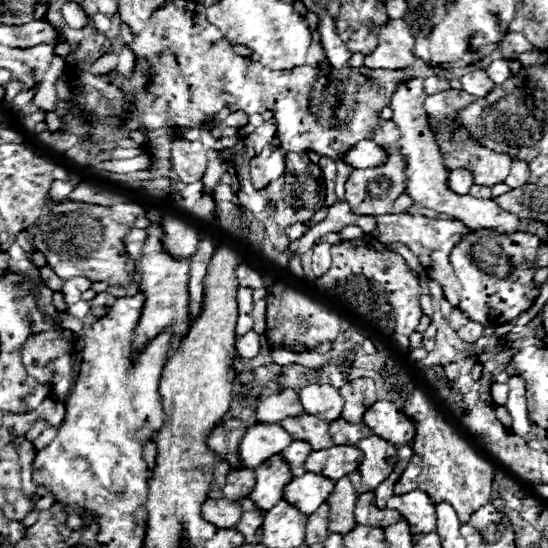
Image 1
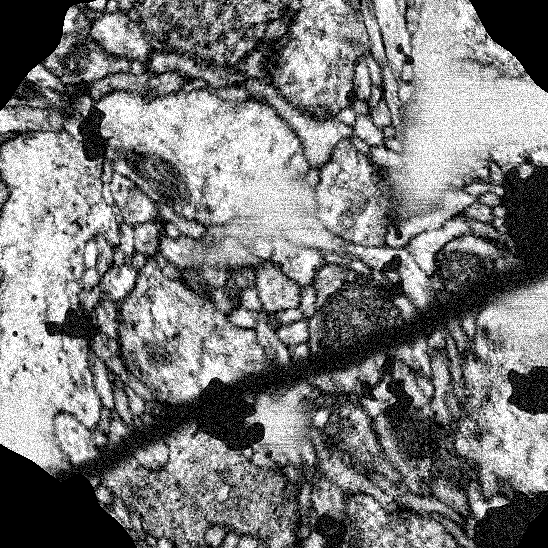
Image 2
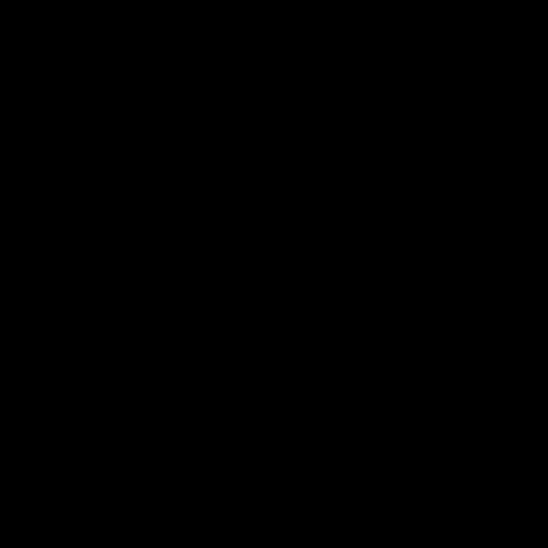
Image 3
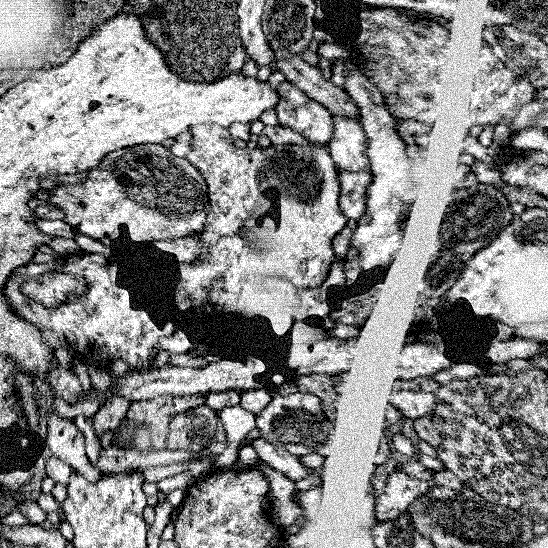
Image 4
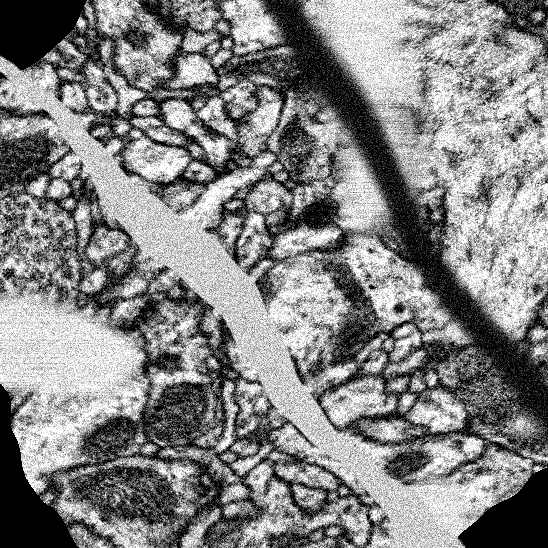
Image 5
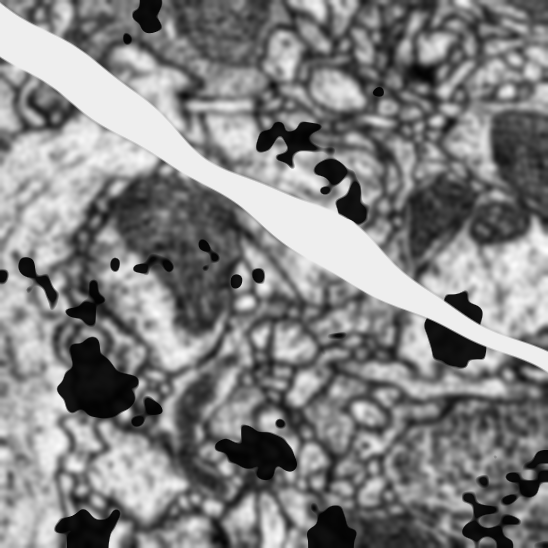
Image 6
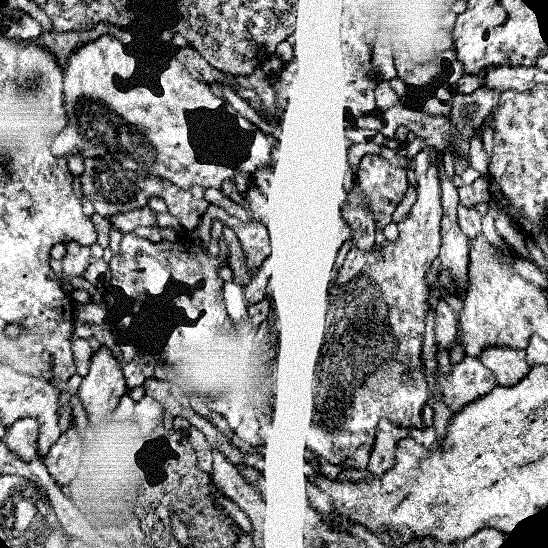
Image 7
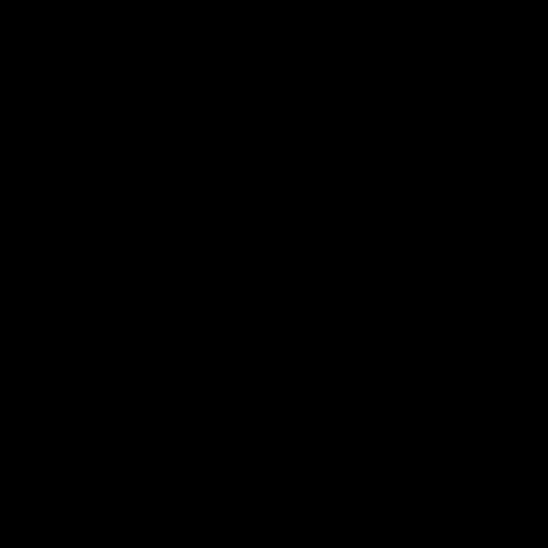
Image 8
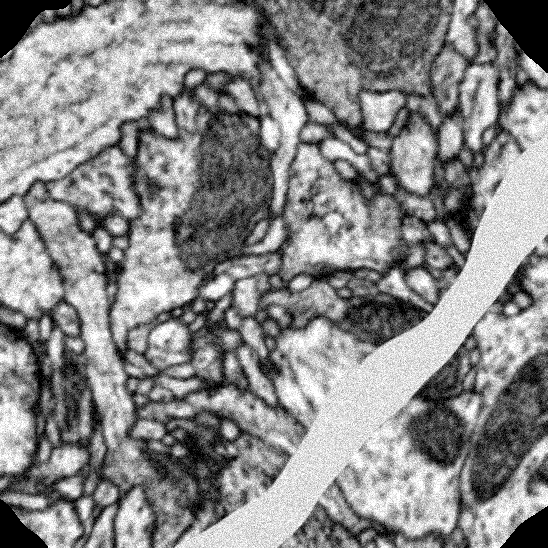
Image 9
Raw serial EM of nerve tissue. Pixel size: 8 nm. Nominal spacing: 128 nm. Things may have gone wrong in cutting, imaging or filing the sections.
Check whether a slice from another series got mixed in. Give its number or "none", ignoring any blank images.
1

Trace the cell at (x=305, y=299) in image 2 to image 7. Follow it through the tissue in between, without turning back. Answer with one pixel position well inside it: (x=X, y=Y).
(x=346, y=248)

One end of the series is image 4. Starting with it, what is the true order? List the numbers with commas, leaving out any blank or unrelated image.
4, 5, 6, 9, 7, 2

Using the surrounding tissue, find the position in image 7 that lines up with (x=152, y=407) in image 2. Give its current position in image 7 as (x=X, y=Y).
(x=129, y=360)

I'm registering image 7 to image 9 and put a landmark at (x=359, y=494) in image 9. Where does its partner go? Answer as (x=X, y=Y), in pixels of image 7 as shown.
(x=171, y=82)

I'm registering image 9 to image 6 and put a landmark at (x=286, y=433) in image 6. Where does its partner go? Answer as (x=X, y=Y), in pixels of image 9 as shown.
(x=166, y=360)

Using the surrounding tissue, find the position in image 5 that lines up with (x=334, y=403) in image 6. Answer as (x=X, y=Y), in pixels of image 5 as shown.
(x=189, y=199)

